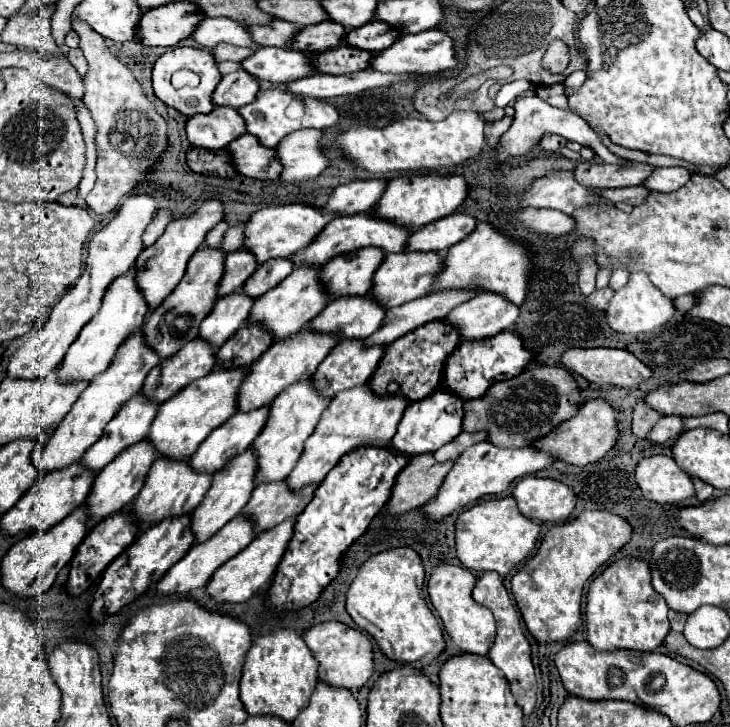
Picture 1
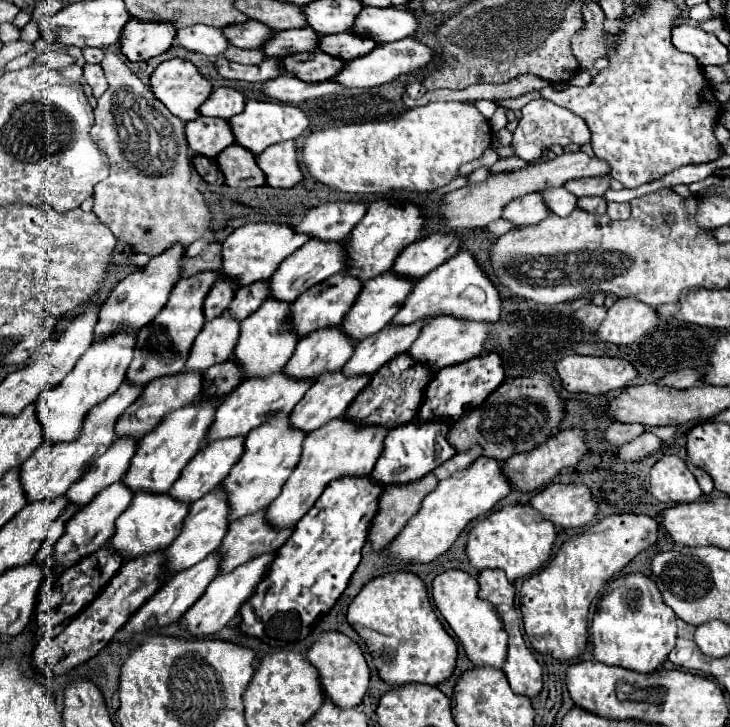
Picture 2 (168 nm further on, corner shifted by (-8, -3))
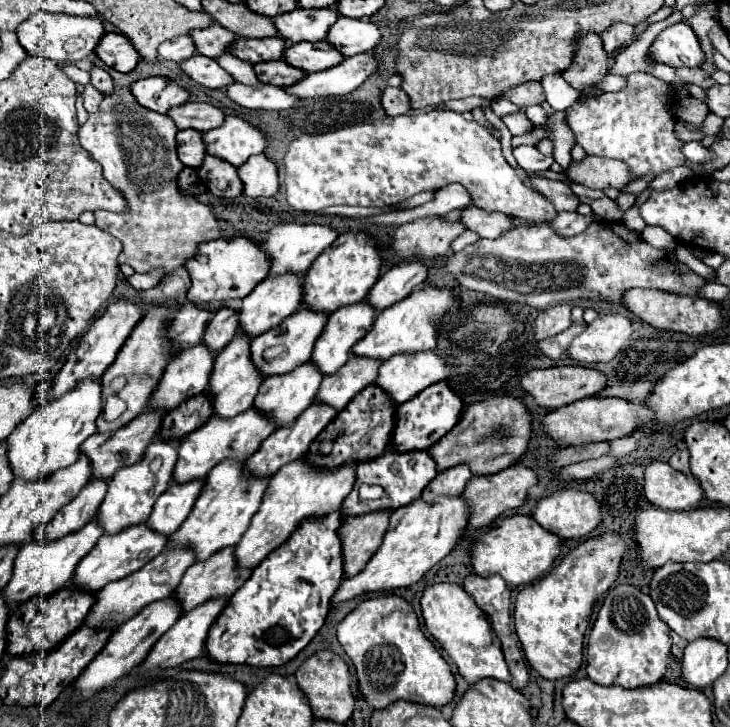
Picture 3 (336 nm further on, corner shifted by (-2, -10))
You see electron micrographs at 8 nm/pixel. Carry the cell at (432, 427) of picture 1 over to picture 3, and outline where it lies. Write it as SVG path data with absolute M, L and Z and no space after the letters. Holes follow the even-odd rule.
M386 450L386 454L382 454L382 458L374 458L374 462L364 462L362 466L356 466L356 482L354 482L354 490L344 498L342 502L342 518L350 518L350 516L362 516L368 512L378 512L378 510L394 510L400 506L406 506L414 500L420 498L422 490L430 484L430 480L436 476L436 466L434 460L430 458L430 454L426 450L420 452L406 452L406 454L398 454L394 450ZM396 464L398 470L392 472L390 466ZM360 484L378 484L384 488L386 496L378 498L378 500L360 500L358 496L358 488Z

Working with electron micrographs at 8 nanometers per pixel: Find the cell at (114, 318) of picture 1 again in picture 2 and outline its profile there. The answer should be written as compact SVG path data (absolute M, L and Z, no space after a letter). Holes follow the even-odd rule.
M118 331L116 335L98 337L96 341L92 341L88 351L78 359L78 363L72 367L66 379L40 395L38 417L44 427L46 443L74 441L78 437L82 419L86 417L88 409L104 401L108 395L112 395L112 391L116 391L116 387L126 379L128 363L132 361L136 349L136 339L138 331Z

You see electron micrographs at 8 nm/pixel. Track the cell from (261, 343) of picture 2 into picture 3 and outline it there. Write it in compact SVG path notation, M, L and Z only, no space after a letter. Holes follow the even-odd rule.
M236 334L236 338L224 350L218 352L218 356L214 358L214 368L210 372L206 394L210 394L214 414L220 418L234 418L246 412L252 406L260 384L262 384L262 376L250 362L250 342L246 342L246 338L238 338Z

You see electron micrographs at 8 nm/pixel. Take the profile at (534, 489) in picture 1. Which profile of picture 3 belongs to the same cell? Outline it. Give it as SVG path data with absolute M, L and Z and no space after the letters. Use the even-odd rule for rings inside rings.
M558 490L542 498L532 516L546 530L570 540L590 534L602 522L596 498L580 490Z

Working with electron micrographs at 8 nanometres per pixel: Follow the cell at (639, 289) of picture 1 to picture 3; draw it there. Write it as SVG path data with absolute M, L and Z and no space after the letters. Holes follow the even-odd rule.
M604 314L598 316L592 324L588 324L586 330L570 342L566 354L572 360L584 364L610 362L630 340L630 336L632 322L628 316Z

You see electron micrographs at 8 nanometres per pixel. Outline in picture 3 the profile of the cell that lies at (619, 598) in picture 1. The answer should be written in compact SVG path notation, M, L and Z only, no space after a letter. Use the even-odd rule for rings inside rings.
M616 586L608 590L588 636L588 678L602 686L622 686L628 690L652 686L666 674L670 644L670 628L660 620L652 598L634 586Z

